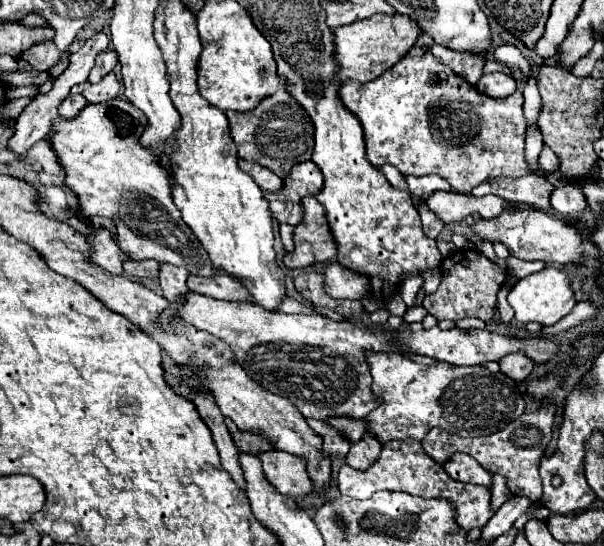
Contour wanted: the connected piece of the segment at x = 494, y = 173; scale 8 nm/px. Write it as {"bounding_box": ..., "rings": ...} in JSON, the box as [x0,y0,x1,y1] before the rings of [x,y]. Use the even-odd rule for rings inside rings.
{"bounding_box":[339,48,529,192],"rings":[[[413,48],[403,60],[399,60],[399,64],[395,64],[393,68],[389,68],[387,72],[383,72],[381,76],[377,76],[375,80],[371,82],[353,82],[353,80],[347,80],[341,90],[339,90],[339,96],[343,100],[343,104],[353,110],[353,114],[357,114],[357,118],[361,120],[363,124],[363,130],[365,130],[365,144],[367,144],[367,158],[369,162],[379,168],[383,164],[393,164],[401,174],[413,174],[413,176],[425,176],[425,174],[437,174],[441,178],[445,178],[453,190],[457,192],[471,192],[471,188],[475,188],[477,184],[481,182],[487,182],[491,178],[497,178],[497,176],[527,176],[529,170],[527,170],[527,162],[525,162],[525,124],[523,124],[523,94],[521,92],[515,92],[507,98],[489,98],[489,96],[483,96],[475,86],[471,86],[467,80],[463,80],[463,76],[455,74],[451,68],[447,68],[441,60],[437,60],[429,48]]]}

